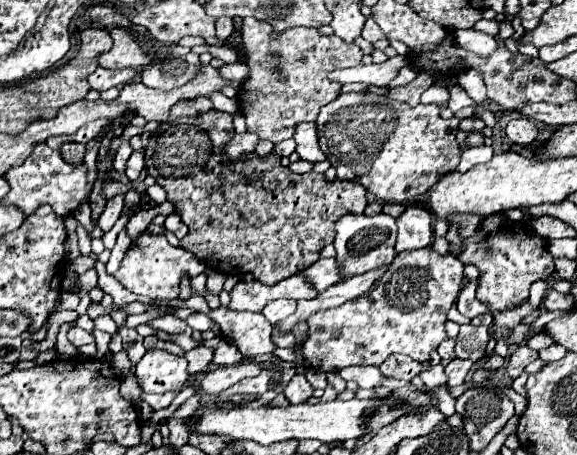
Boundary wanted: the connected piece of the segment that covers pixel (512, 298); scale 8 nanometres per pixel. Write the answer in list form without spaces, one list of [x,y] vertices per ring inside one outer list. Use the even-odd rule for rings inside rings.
[[[524,211],[524,221],[510,221],[504,213],[502,227],[508,229],[508,235],[492,235],[484,223],[476,227],[470,237],[460,237],[460,225],[450,223],[446,231],[446,241],[450,243],[450,253],[456,255],[464,265],[472,263],[480,269],[480,283],[478,283],[478,299],[488,303],[494,309],[504,309],[526,301],[528,289],[534,281],[550,277],[554,273],[554,259],[548,251],[548,241],[534,233],[534,229],[526,223],[532,221],[534,215]],[[526,235],[526,237],[520,237]]]

